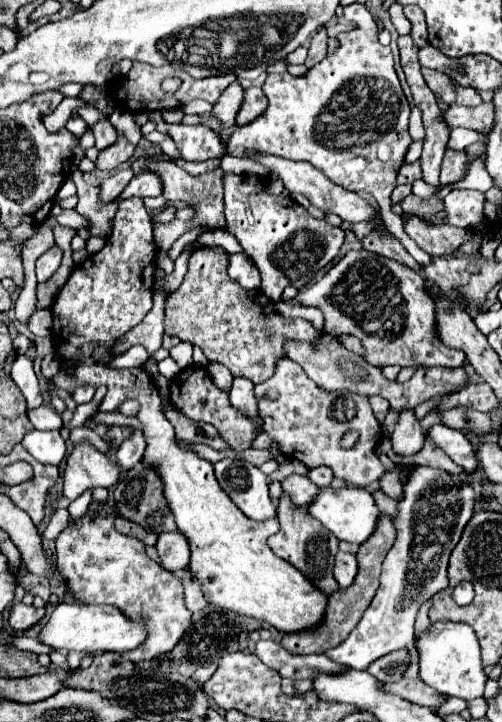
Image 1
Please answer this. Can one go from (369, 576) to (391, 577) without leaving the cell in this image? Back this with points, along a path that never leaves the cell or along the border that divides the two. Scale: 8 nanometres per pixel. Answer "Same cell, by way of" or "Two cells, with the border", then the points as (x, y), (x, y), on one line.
Two cells, with the border (334, 648), (345, 641), (349, 633), (359, 624), (379, 588), (382, 564), (396, 537), (396, 531), (390, 517)

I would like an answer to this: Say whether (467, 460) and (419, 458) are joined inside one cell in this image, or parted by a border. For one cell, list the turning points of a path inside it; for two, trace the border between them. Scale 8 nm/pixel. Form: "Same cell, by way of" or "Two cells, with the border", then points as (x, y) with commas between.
Two cells, with the border (426, 438), (432, 439), (434, 444), (437, 444), (447, 453), (463, 469), (464, 474)

